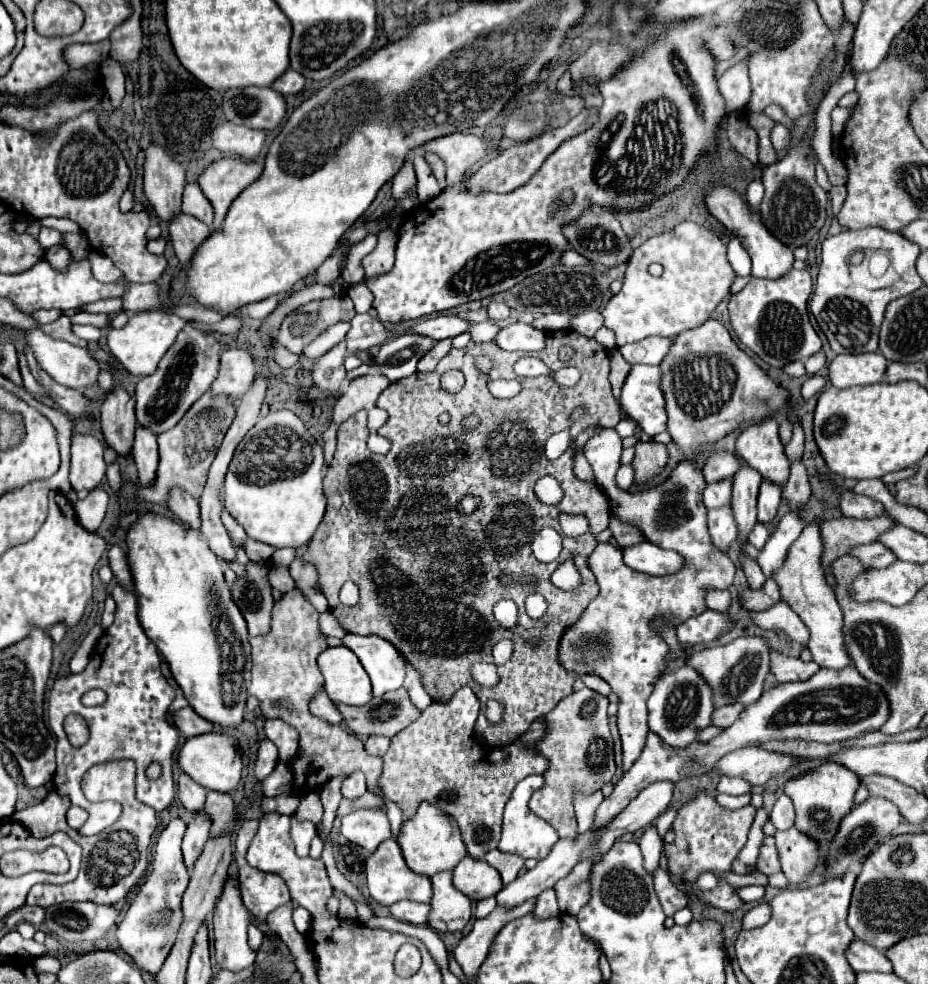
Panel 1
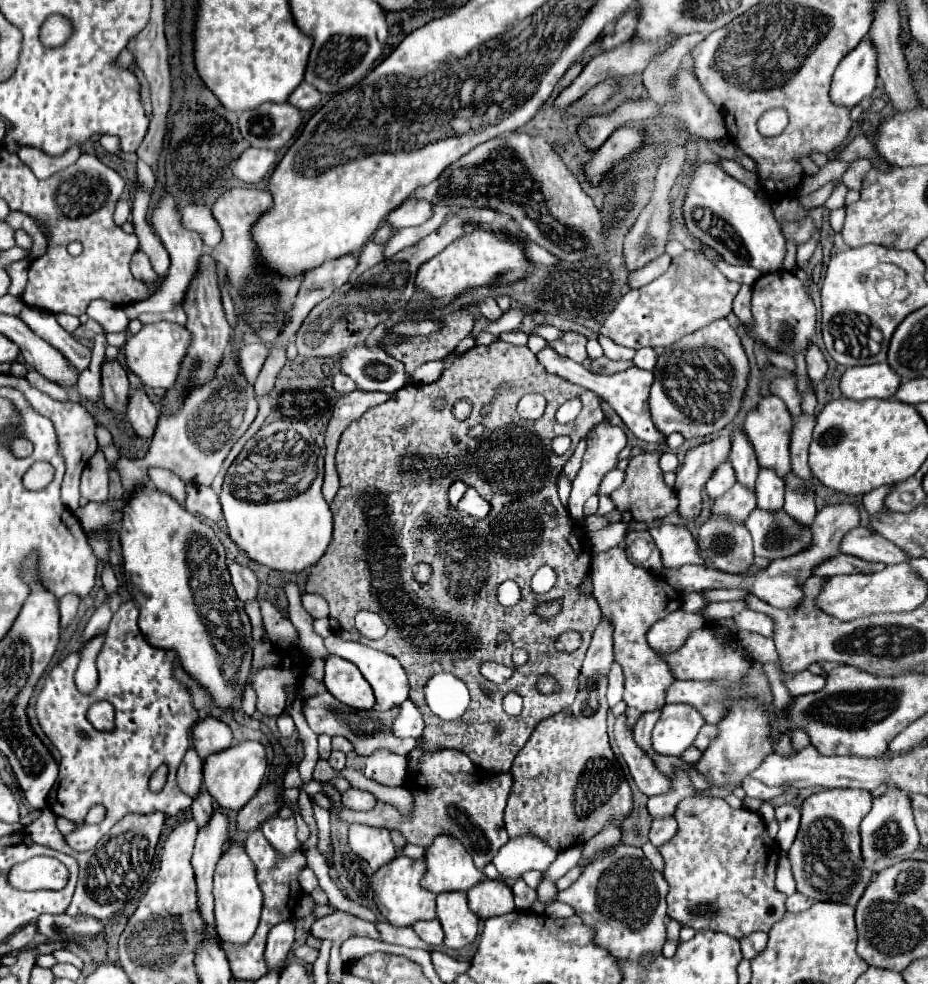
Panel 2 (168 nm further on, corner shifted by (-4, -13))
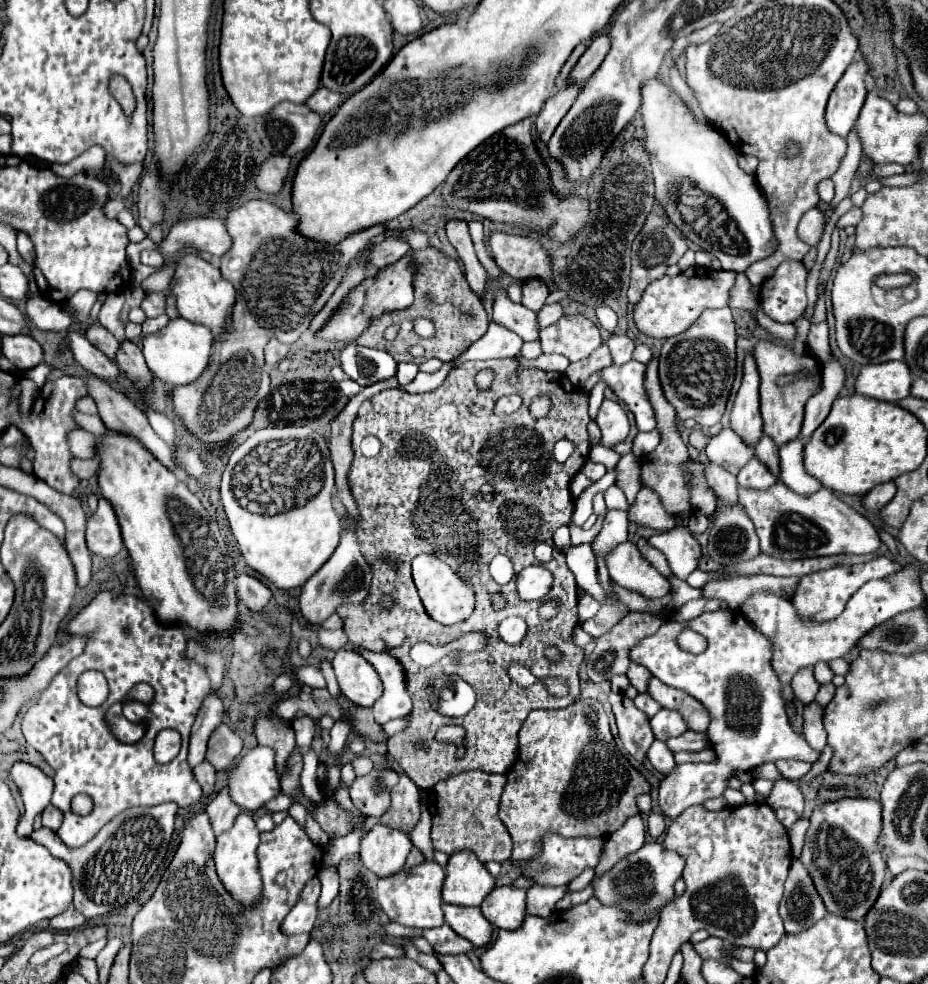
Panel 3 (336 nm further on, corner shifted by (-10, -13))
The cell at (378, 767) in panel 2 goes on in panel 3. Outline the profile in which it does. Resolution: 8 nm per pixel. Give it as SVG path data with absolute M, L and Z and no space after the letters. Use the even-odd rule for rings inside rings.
M398 771L398 779L400 779L398 785L390 793L392 805L386 811L386 815L380 817L378 821L408 833L420 819L420 793L406 773Z

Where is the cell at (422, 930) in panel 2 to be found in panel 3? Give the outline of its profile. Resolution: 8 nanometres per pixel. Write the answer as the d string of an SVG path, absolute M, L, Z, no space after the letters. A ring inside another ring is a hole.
M448 925L436 927L436 929L424 929L422 937L438 951L438 953L448 953L448 955L458 955L458 953L470 953L474 947L460 935L456 935Z

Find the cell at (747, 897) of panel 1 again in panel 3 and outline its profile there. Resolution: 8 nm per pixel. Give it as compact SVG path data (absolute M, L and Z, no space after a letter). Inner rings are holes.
M794 859L788 879L784 899L780 903L780 915L784 919L784 927L788 933L802 931L810 927L826 913L820 895L816 893L808 871L802 867L798 859Z

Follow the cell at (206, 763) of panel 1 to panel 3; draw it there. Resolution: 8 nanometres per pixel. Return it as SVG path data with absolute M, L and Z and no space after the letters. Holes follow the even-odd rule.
M262 745L250 749L238 765L230 769L226 787L240 809L256 811L264 807L264 803L280 791L280 781L274 769L274 751Z

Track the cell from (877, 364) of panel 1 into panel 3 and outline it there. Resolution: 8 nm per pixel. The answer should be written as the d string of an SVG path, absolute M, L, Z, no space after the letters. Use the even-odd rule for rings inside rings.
M904 361L864 365L856 377L856 393L878 401L900 401L910 395L912 377Z

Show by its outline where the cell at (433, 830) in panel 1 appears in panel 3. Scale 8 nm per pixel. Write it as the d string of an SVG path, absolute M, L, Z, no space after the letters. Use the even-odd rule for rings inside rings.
M454 851L446 865L442 899L452 905L480 905L494 885L496 879L472 851Z

